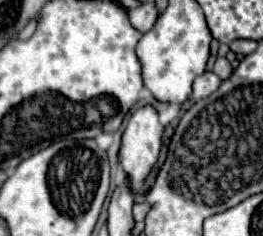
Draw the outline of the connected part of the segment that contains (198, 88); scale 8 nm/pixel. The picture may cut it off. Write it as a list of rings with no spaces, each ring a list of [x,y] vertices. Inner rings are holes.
[[[203,72],[199,78],[195,78],[193,82],[193,92],[191,92],[191,98],[193,100],[203,100],[207,98],[209,94],[213,94],[217,88],[219,88],[221,80],[217,74],[213,72]]]

